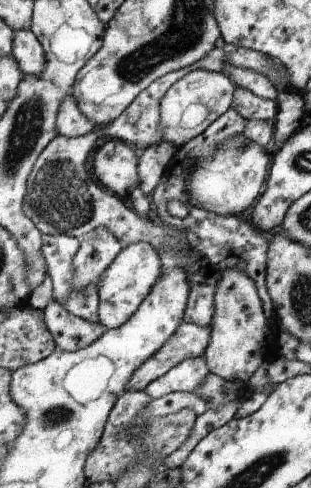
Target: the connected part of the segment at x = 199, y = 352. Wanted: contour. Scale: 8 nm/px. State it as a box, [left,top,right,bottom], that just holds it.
[125,322,212,391]

